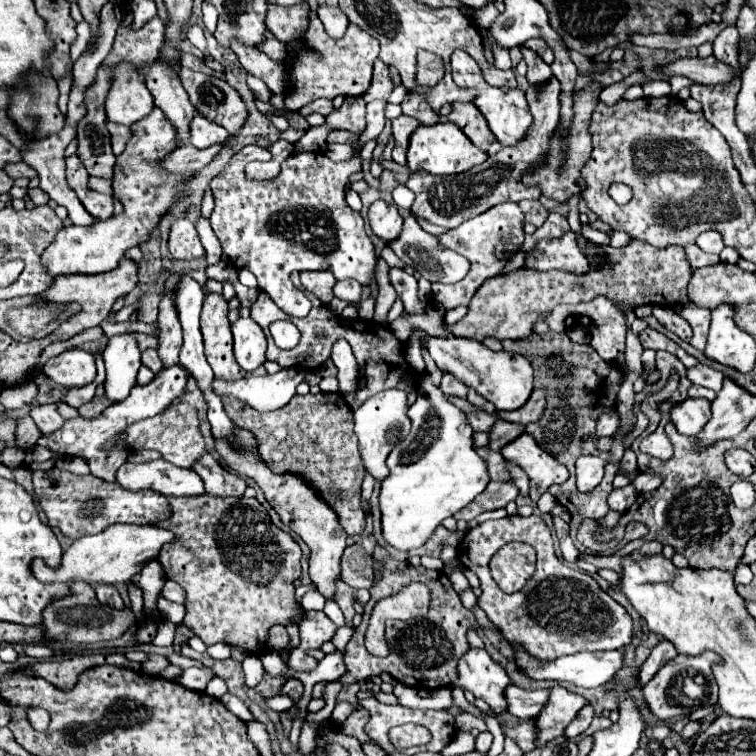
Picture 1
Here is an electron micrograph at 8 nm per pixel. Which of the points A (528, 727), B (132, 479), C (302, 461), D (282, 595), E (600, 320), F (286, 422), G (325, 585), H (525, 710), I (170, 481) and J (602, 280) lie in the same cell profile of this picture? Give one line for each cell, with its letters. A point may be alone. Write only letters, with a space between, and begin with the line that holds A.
A
B I
C F
D
E
G
H
J

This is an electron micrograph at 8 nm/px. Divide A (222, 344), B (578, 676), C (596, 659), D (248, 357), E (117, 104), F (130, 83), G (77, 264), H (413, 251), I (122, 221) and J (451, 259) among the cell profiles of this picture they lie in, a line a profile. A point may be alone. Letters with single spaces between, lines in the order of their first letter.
A
B C
D
E F
G I
H J

